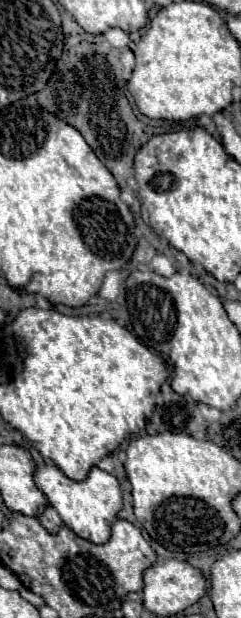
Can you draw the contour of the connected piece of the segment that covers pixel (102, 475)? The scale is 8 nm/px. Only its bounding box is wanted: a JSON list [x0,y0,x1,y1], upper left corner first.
[34,463,122,545]

